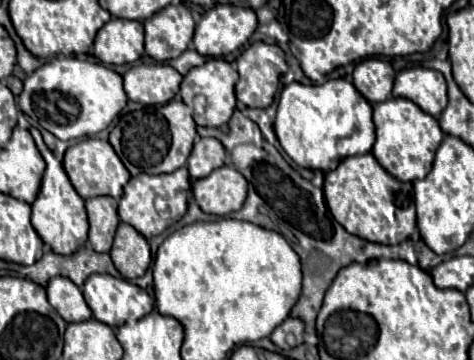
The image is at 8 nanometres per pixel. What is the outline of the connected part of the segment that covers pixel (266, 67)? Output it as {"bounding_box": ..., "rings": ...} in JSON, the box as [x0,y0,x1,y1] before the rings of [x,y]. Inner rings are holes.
{"bounding_box":[237,41,287,108],"rings":[[[255,41],[239,55],[237,71],[237,101],[251,108],[269,107],[279,87],[279,79],[287,71],[285,53],[277,45]]]}

